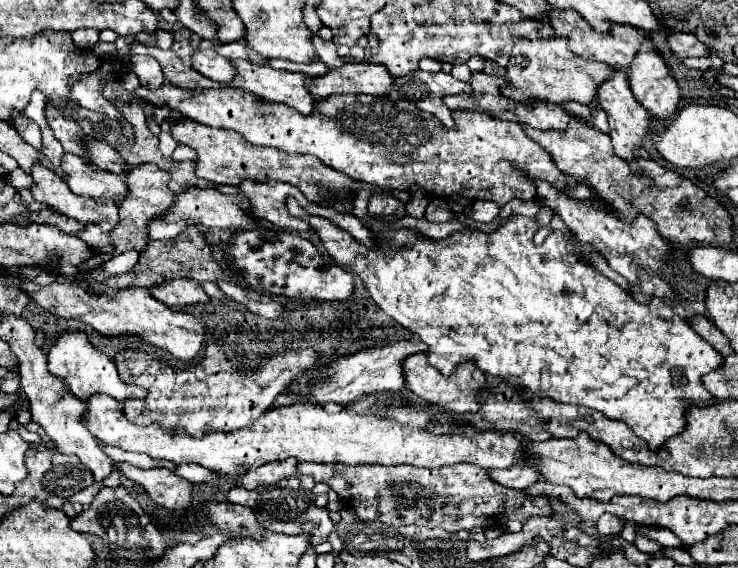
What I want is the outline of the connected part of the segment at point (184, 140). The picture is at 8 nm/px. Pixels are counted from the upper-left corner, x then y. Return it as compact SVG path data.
M183 118L183 120L171 120L171 134L177 144L185 144L197 152L197 172L195 174L215 184L237 186L245 178L259 180L259 182L277 180L277 182L287 182L287 184L297 186L307 196L307 200L319 202L319 204L325 204L325 202L321 202L317 194L317 184L329 190L351 192L353 180L345 174L337 174L337 170L329 170L329 166L323 166L319 158L303 156L303 154L287 154L283 150L275 150L269 146L253 146L235 130L209 128L209 126L189 122L187 118Z

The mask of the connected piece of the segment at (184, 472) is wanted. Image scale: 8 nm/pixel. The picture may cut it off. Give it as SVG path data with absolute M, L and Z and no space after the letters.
M177 464L173 474L193 482L193 484L199 484L199 482L211 482L211 480L217 480L217 474L211 472L211 470L205 470L203 466L193 466L193 464Z

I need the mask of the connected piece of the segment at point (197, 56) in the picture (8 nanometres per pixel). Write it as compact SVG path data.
M195 50L191 56L191 68L215 82L231 82L233 66L227 58L219 56L215 50Z

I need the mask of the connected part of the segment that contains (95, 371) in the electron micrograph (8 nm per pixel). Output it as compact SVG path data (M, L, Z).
M83 330L61 332L55 338L55 342L51 344L47 360L49 360L49 370L55 376L61 376L65 380L65 384L69 386L69 390L73 392L73 396L77 396L81 400L87 400L95 392L119 398L119 402L125 402L125 398L145 398L143 388L139 388L135 384L125 384L119 378L119 372L117 372L115 364L111 362L111 358L107 354L103 354L101 350L97 350Z

